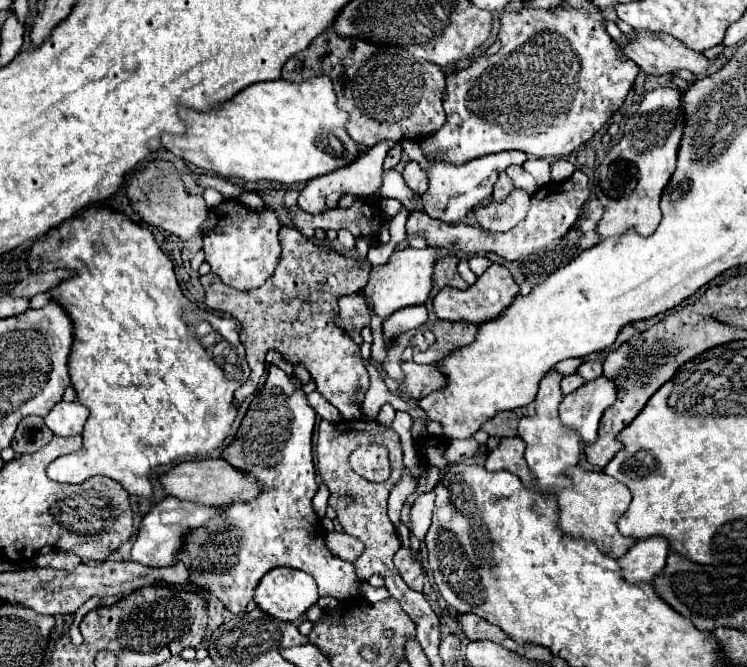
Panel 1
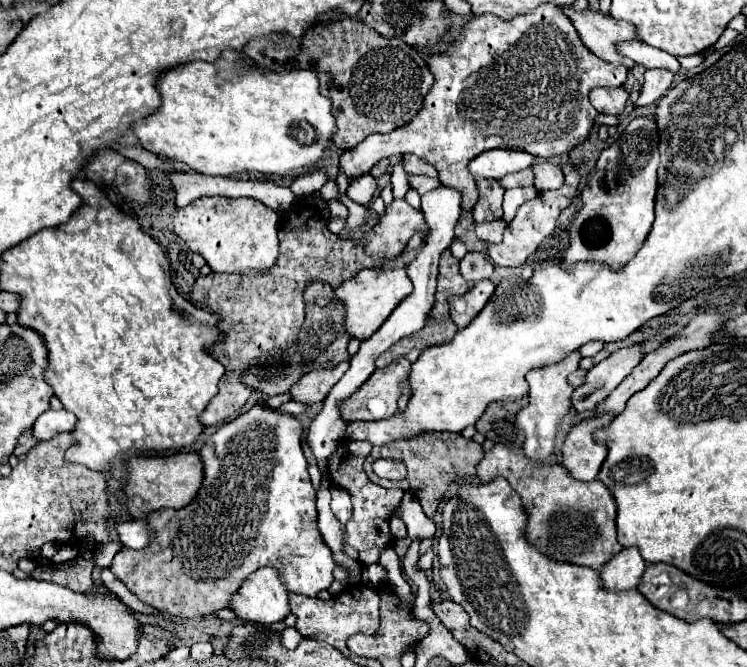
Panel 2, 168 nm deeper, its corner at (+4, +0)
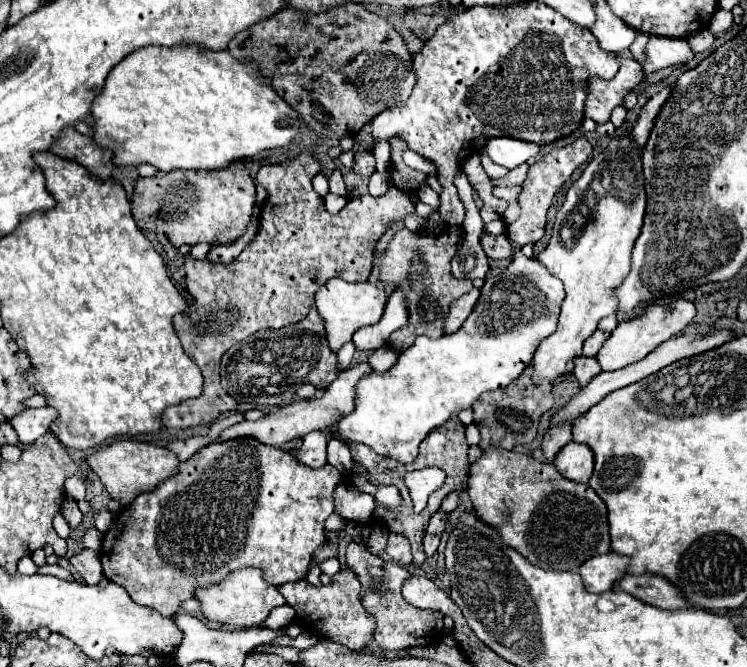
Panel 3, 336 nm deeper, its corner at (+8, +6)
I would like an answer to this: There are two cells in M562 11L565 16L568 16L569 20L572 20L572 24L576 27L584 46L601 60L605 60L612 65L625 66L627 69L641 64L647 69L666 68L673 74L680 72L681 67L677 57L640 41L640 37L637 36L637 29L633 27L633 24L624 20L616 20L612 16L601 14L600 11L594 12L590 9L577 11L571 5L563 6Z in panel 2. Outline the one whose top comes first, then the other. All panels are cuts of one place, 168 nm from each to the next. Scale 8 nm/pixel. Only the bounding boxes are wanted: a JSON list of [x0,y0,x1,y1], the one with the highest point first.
[[562,5,640,69],[617,40,681,74]]

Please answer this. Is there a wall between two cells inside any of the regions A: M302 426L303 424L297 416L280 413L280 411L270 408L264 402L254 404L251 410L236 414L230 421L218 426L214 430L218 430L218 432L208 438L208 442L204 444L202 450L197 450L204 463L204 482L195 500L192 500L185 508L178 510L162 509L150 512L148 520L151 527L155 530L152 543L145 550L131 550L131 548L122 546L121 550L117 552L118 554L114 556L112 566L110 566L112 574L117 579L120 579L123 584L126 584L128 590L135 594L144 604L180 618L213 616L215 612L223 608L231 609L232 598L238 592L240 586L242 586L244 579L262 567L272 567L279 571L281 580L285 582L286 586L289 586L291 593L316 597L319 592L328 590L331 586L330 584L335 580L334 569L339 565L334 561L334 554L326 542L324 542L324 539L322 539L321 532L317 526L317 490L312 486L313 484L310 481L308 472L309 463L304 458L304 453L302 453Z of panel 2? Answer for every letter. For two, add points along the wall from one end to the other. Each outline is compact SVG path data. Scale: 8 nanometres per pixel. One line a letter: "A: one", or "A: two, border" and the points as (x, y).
A: one

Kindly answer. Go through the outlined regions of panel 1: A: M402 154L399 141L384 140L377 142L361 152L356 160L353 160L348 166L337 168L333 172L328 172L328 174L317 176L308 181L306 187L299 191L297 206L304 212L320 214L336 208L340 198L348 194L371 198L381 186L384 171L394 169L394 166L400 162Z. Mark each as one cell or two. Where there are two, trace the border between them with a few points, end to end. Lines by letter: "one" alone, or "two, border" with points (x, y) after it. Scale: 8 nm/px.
A: two, border (398, 145), (394, 145), (386, 153), (382, 165), (384, 170)

